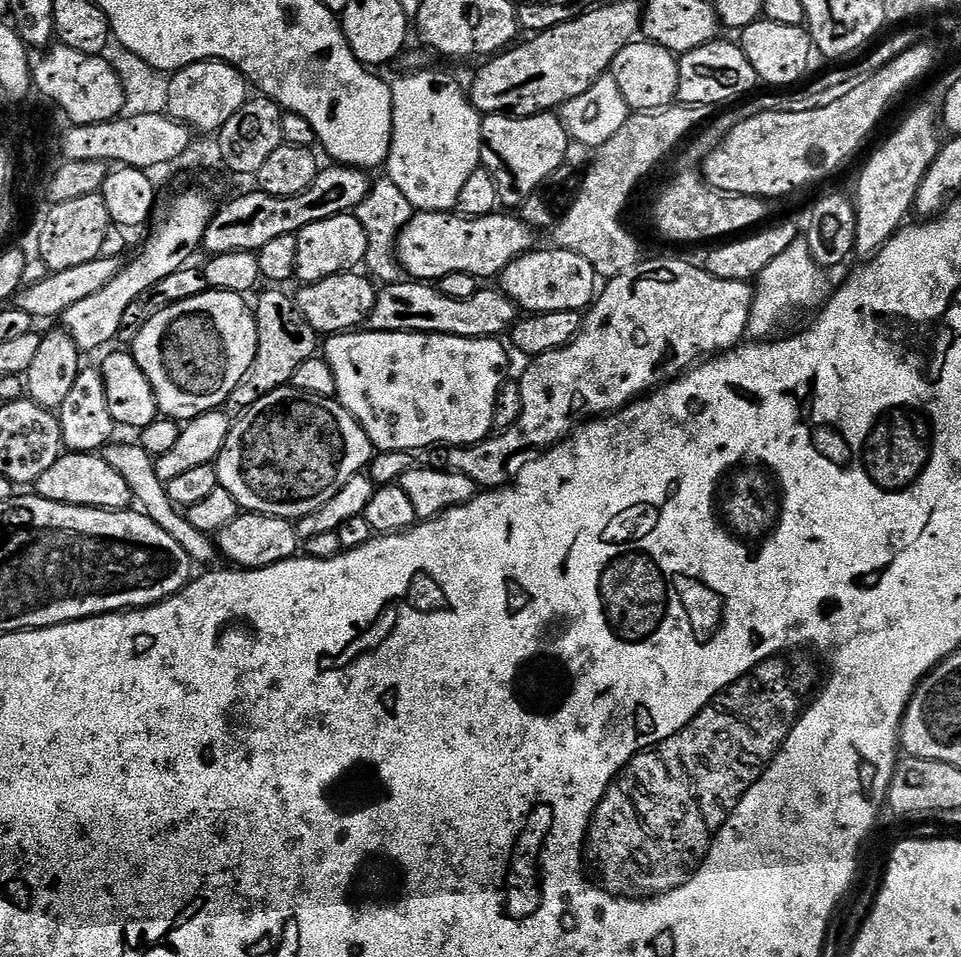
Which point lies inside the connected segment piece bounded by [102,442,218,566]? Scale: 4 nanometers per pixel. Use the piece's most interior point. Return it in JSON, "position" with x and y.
{"position":[135,463]}

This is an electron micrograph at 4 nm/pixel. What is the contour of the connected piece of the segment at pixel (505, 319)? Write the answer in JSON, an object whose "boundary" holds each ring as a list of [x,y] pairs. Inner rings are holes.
{"boundary":[[[428,282],[385,283],[376,293],[375,308],[366,324],[374,332],[405,332],[406,334],[442,334],[449,338],[461,336],[490,340],[511,333],[518,309],[510,297],[495,287],[477,290],[469,300],[446,298],[439,287]]]}

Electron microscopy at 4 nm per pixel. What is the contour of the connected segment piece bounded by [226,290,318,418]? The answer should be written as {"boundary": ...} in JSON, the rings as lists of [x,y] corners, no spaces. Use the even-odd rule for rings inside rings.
{"boundary":[[[268,290],[260,296],[260,301],[254,304],[256,314],[256,329],[258,330],[258,354],[250,371],[245,374],[243,382],[230,394],[226,405],[229,417],[239,418],[254,406],[266,394],[279,388],[289,387],[302,362],[317,355],[318,334],[310,322],[306,322],[306,314],[296,304],[291,295],[287,296],[284,290]]]}

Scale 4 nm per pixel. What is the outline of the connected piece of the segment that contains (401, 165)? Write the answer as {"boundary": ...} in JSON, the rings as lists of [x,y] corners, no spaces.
{"boundary":[[[412,70],[409,76],[400,76],[395,81],[391,81],[392,90],[392,141],[390,142],[390,154],[386,165],[387,179],[392,180],[406,194],[407,201],[410,202],[416,212],[452,212],[458,202],[458,194],[462,194],[462,186],[466,186],[466,181],[470,174],[474,174],[476,168],[481,167],[480,147],[482,146],[482,126],[480,125],[482,113],[472,105],[469,93],[452,76],[447,76],[444,72],[424,72],[425,70]]]}

